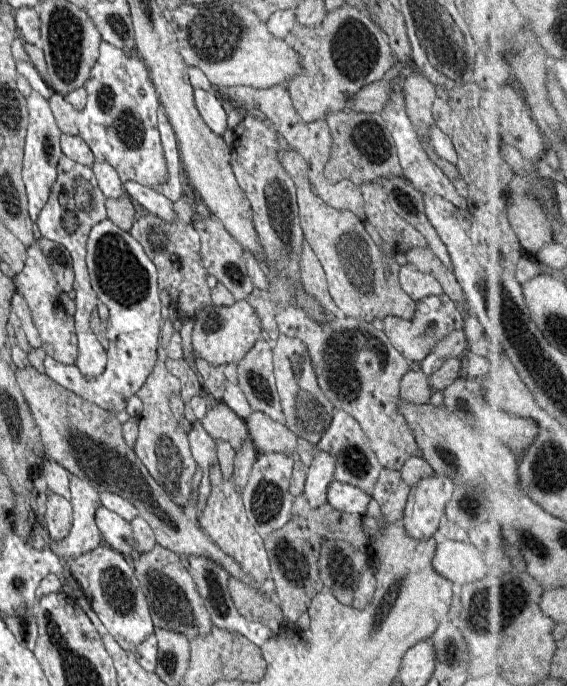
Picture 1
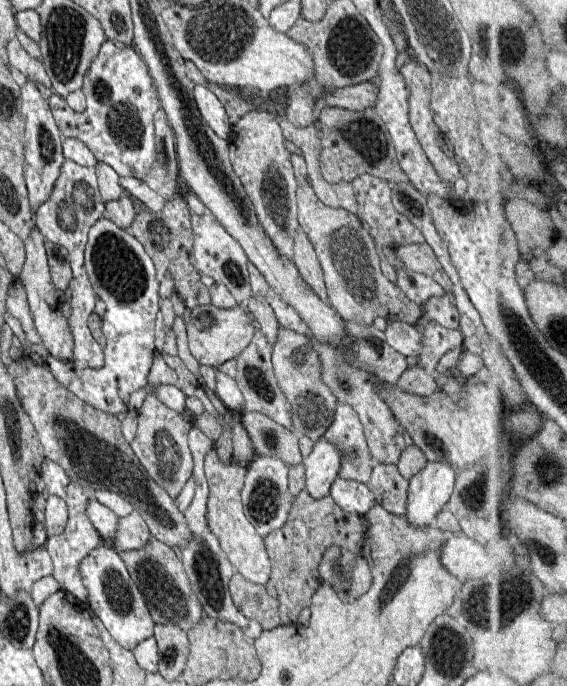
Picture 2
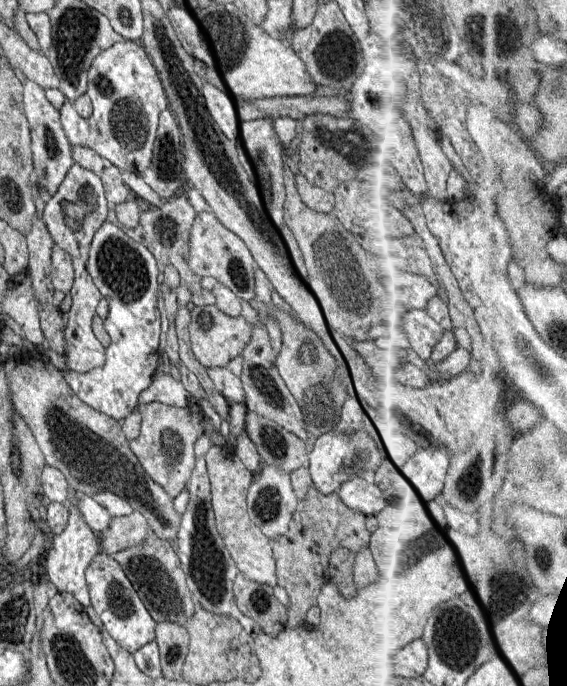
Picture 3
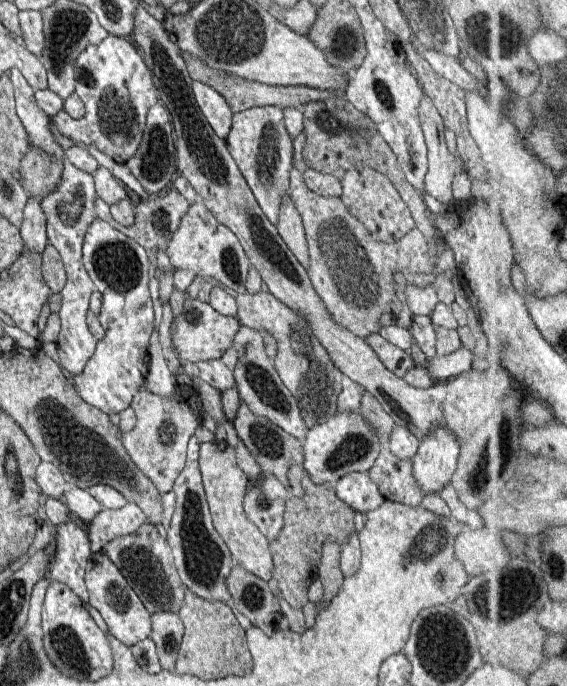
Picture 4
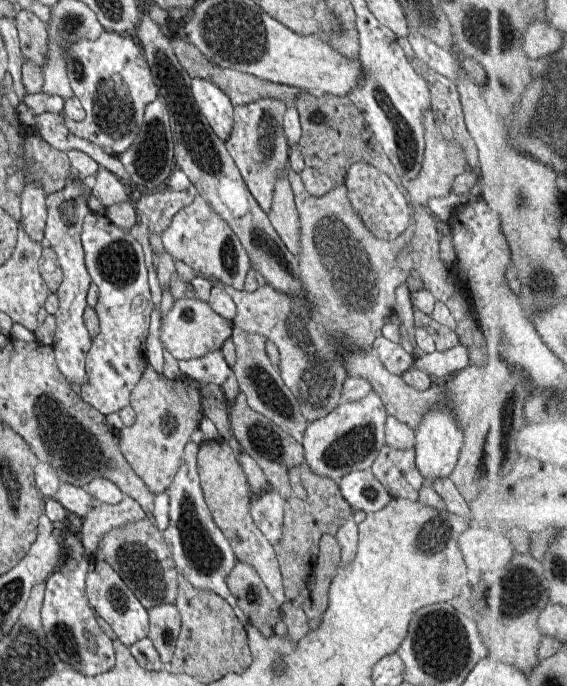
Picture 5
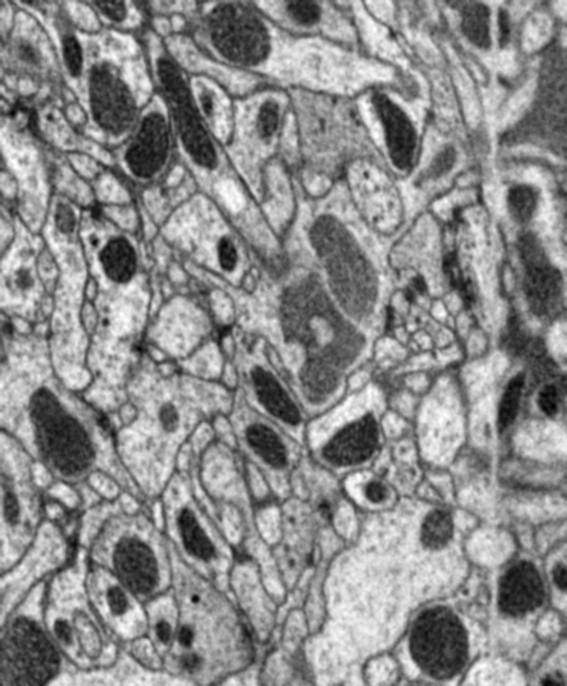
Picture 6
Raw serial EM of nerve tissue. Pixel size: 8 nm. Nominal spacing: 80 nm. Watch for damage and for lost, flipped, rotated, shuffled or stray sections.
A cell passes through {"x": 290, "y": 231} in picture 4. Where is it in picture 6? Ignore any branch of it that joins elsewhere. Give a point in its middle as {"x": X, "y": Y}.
{"x": 279, "y": 207}

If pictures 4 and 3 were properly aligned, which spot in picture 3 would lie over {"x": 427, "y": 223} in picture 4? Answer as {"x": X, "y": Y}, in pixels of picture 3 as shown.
{"x": 420, "y": 221}

